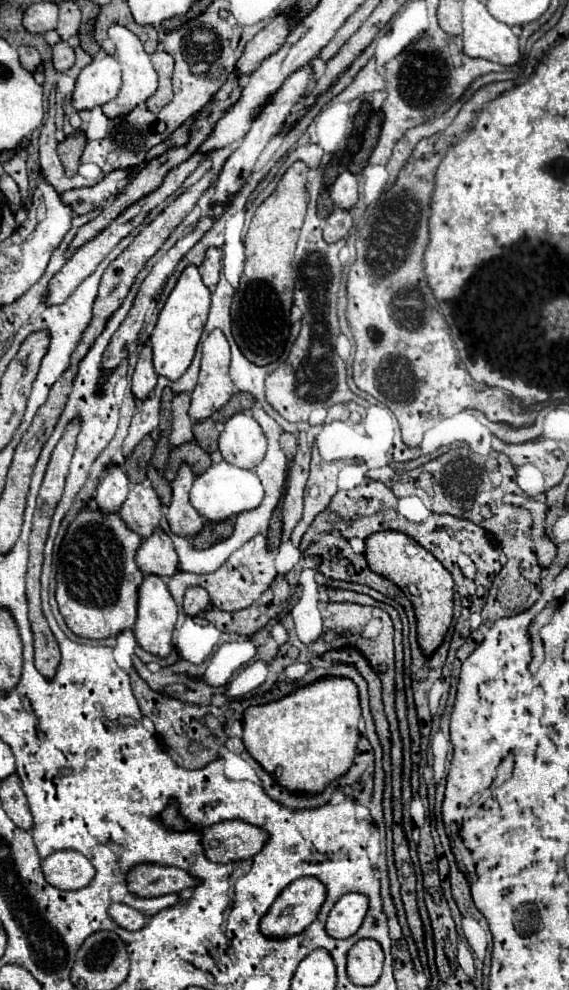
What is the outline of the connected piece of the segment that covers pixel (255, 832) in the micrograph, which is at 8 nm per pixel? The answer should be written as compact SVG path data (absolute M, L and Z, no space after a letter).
M228 820L202 828L202 848L210 862L238 862L258 854L266 842L266 832L242 820Z

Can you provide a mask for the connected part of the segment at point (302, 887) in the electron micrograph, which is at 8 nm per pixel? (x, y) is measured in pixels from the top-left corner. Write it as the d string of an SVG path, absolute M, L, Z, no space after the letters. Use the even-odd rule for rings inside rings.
M298 878L290 886L286 886L280 896L274 900L270 910L262 916L260 920L260 932L266 938L290 938L300 934L314 918L318 916L320 906L326 900L326 890L324 884L318 878Z

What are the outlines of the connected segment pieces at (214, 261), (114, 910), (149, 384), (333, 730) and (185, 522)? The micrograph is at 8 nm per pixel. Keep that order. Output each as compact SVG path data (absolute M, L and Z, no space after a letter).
M208 248L206 252L206 260L204 264L200 266L200 274L202 274L202 280L206 284L206 288L214 288L218 284L218 276L220 276L220 250L218 248Z
M110 904L108 908L108 916L124 930L140 930L144 926L144 916L142 912L134 910L128 904Z
M146 344L140 352L138 364L136 364L134 374L132 374L132 394L134 394L134 398L138 398L138 400L148 398L148 394L156 386L156 380L158 380L158 376L156 376L154 366L152 366L152 348L150 348L150 344Z
M324 678L310 686L296 690L282 700L264 704L264 706L250 706L244 712L244 746L248 754L274 778L274 782L290 792L298 794L320 794L334 782L336 778L344 776L356 756L356 744L360 734L356 730L360 720L360 702L358 690L348 678Z
M182 464L176 480L172 482L172 502L166 514L170 530L176 536L196 536L204 526L202 516L192 508L188 500L192 484L194 484L194 474L186 464Z

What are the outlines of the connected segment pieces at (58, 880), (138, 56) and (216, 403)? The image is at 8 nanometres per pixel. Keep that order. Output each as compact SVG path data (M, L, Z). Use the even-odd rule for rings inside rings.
M58 850L42 860L42 872L48 884L60 890L80 890L94 878L94 866L74 850Z
M112 26L108 30L108 36L112 38L112 42L116 44L116 53L112 55L112 58L120 64L120 74L122 74L122 88L120 88L120 94L102 106L102 112L106 114L106 118L120 118L120 116L126 116L130 114L138 104L144 104L150 96L156 94L156 88L158 88L158 76L152 68L152 62L150 62L150 56L144 52L142 48L142 42L130 32L126 30L124 26Z
M214 330L202 344L202 366L200 378L194 388L190 418L194 422L208 420L216 410L220 410L232 396L234 384L228 376L230 368L230 346L220 330Z

